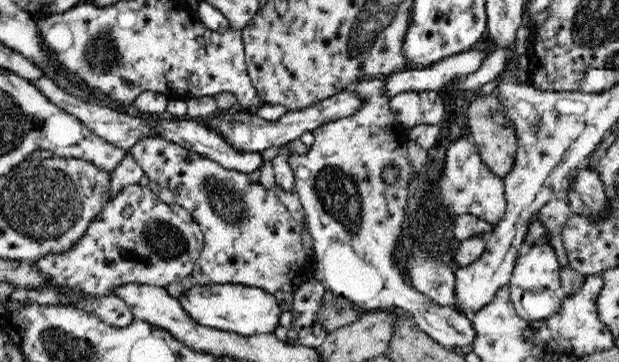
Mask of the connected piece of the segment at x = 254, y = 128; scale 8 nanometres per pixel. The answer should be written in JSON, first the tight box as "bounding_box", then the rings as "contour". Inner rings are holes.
{"bounding_box":[206,88,364,153],"contour":[[[349,88],[342,93],[334,95],[329,99],[317,102],[300,111],[286,112],[278,121],[266,121],[258,114],[251,114],[247,110],[235,108],[229,113],[213,113],[206,116],[207,127],[219,133],[236,151],[242,153],[262,152],[268,147],[285,145],[288,142],[298,139],[305,131],[318,132],[318,128],[329,121],[355,114],[360,110],[364,102],[358,98],[358,93]]]}

